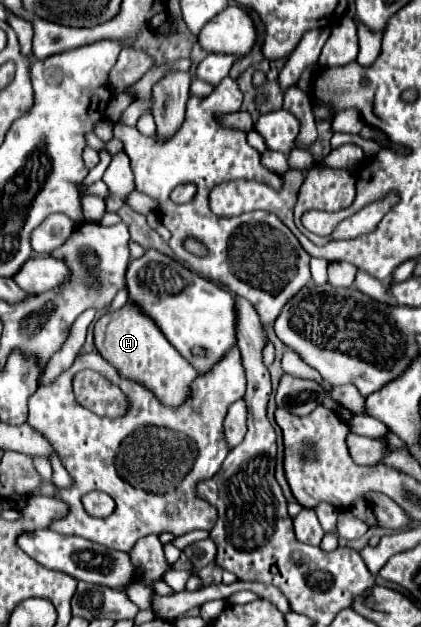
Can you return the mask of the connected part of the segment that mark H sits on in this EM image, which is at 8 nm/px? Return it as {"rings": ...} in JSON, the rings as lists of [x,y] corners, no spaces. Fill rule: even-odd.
{"rings":[[[131,302],[115,314],[103,314],[95,324],[95,346],[99,354],[119,372],[119,376],[147,388],[161,404],[181,406],[191,398],[191,382],[199,372],[181,354],[169,346],[153,320],[145,318]]]}

